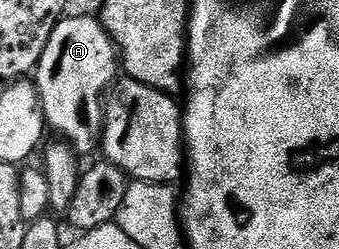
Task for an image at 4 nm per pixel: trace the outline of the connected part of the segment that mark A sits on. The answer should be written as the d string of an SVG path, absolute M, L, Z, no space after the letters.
M65 16L56 26L46 43L46 51L42 51L42 59L34 70L34 84L40 95L40 107L44 111L47 128L53 134L67 141L77 154L97 152L100 134L104 131L104 102L110 86L118 77L118 54L116 44L104 30L95 16Z

